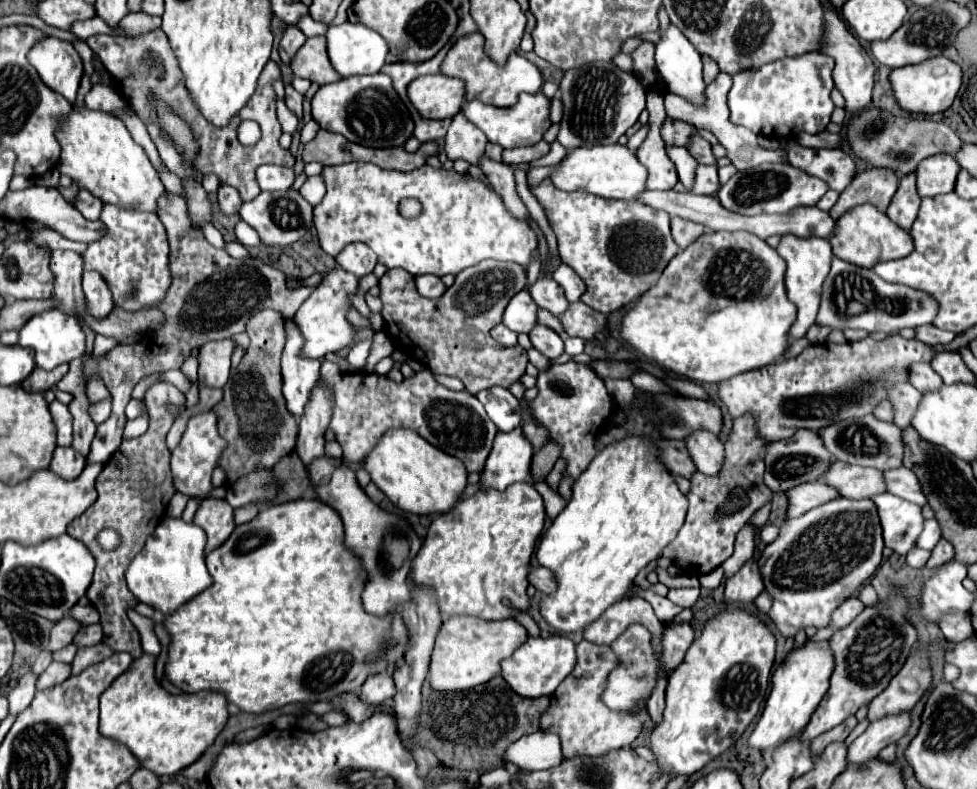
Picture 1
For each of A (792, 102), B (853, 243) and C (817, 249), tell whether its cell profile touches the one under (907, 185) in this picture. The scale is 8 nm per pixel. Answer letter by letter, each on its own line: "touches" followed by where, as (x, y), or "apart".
A: apart
B: touches (895, 222)
C: apart

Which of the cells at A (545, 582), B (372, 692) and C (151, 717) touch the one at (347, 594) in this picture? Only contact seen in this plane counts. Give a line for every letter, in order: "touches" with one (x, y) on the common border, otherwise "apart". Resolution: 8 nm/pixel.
A: apart
B: touches (368, 676)
C: touches (208, 691)

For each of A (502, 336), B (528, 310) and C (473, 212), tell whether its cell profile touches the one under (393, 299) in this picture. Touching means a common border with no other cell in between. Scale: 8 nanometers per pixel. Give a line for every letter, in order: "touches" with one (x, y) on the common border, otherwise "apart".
A: touches (496, 341)
B: touches (510, 300)
C: touches (494, 260)

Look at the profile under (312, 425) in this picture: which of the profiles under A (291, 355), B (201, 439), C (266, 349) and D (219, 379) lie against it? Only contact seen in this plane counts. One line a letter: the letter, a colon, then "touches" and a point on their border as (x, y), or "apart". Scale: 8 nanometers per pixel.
A: touches (309, 401)
B: apart
C: touches (297, 435)
D: apart

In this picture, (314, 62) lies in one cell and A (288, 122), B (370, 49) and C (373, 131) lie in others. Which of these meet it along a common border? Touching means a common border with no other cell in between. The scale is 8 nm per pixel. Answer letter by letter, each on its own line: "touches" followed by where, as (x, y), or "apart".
A: apart
B: touches (330, 59)
C: touches (331, 82)

